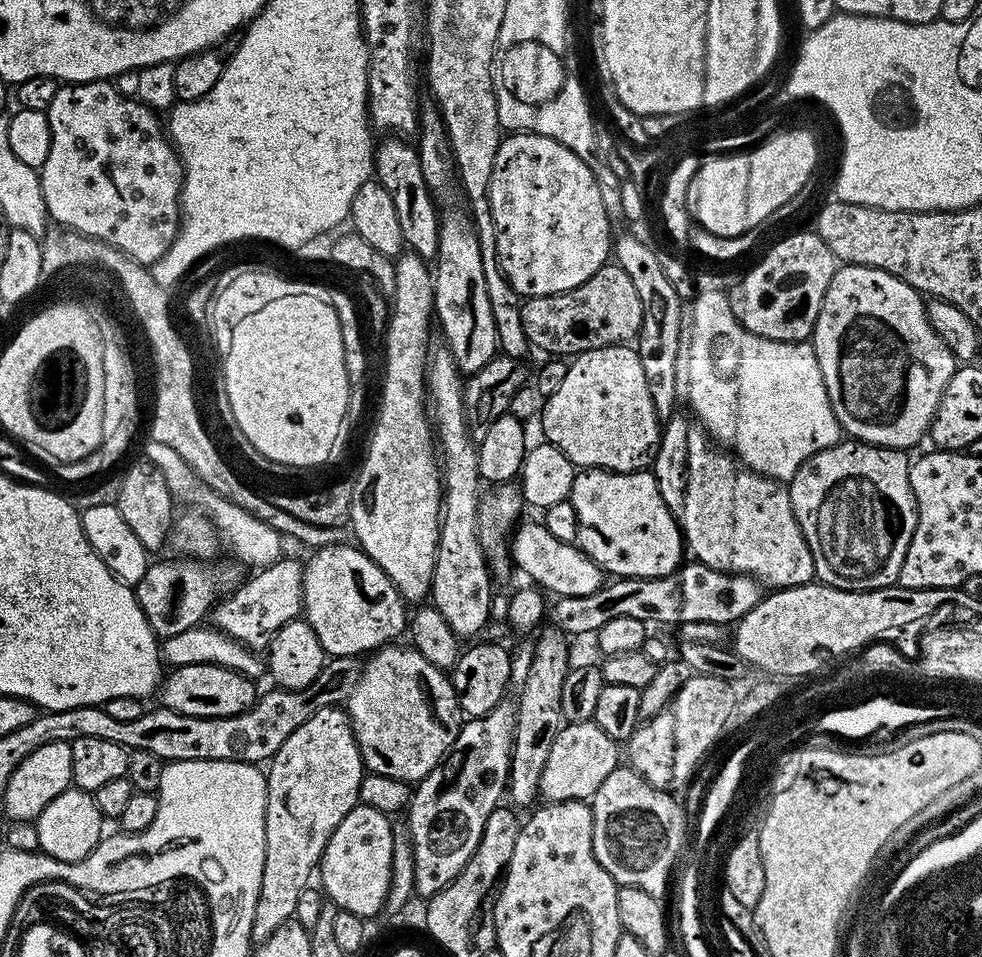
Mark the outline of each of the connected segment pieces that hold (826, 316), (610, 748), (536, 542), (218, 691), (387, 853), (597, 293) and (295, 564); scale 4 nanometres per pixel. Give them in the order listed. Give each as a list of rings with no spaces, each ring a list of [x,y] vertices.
[[[844,264],[837,267],[834,278],[830,278],[830,286],[826,286],[826,298],[822,298],[822,310],[818,314],[818,322],[814,326],[810,343],[814,354],[818,358],[818,366],[822,370],[822,382],[826,386],[826,394],[830,398],[830,406],[834,410],[837,422],[841,429],[849,437],[866,444],[876,444],[879,448],[899,448],[912,450],[912,447],[920,439],[929,435],[932,419],[942,402],[942,394],[950,382],[950,378],[956,373],[958,361],[956,355],[942,342],[934,330],[934,326],[928,320],[926,300],[916,289],[911,288],[906,282],[902,282],[894,274],[883,272],[877,268],[867,268],[857,264]]]
[[[592,720],[577,724],[565,723],[558,738],[554,738],[550,758],[546,758],[546,768],[542,770],[540,796],[548,802],[591,801],[598,786],[602,786],[602,781],[610,774],[610,770],[618,767],[616,748],[618,748],[617,741],[613,740],[610,734],[606,734],[606,730],[599,728]]]
[[[542,522],[521,523],[510,537],[510,560],[529,576],[533,585],[539,586],[553,597],[594,594],[606,582],[606,574],[576,544],[558,542]]]
[[[195,664],[178,666],[163,677],[158,689],[159,703],[178,714],[190,714],[198,718],[230,718],[250,710],[257,702],[257,681],[251,676],[243,676],[226,666],[217,664]]]
[[[358,806],[350,810],[350,814],[346,814],[346,818],[342,818],[342,822],[334,830],[320,858],[318,880],[320,876],[319,883],[322,885],[323,895],[335,902],[337,909],[353,912],[365,918],[371,918],[371,916],[376,918],[381,915],[391,884],[392,823],[393,821],[385,813]]]
[[[609,262],[601,266],[582,286],[574,286],[574,290],[566,290],[549,296],[530,296],[521,303],[522,329],[524,329],[529,345],[533,349],[541,348],[552,358],[571,358],[586,350],[598,350],[602,346],[615,344],[631,345],[639,337],[642,326],[642,301],[638,299],[638,290],[634,286],[630,274],[622,270],[622,266]]]
[[[281,558],[268,568],[251,573],[253,576],[243,581],[235,589],[233,596],[224,604],[217,603],[210,613],[210,620],[230,638],[253,650],[267,649],[268,644],[286,626],[286,622],[297,619],[301,615],[304,596],[302,595],[302,578],[304,570],[301,561]]]

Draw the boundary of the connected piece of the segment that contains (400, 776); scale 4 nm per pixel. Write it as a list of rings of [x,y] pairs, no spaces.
[[[400,642],[376,649],[363,661],[346,711],[365,769],[405,782],[424,780],[440,765],[462,723],[449,673],[428,662],[412,646],[403,648]]]

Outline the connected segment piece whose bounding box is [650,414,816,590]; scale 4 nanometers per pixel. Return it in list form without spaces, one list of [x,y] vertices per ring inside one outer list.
[[[674,414],[663,425],[660,434],[660,445],[656,448],[654,463],[651,465],[650,471],[658,482],[658,490],[662,494],[662,502],[666,502],[666,506],[672,511],[672,517],[676,520],[684,537],[684,543],[687,551],[692,552],[697,561],[706,566],[710,566],[719,572],[730,572],[733,574],[743,574],[752,576],[755,580],[759,580],[761,585],[767,586],[772,590],[782,588],[793,588],[794,586],[802,586],[803,584],[811,584],[816,580],[816,567],[814,566],[814,558],[810,554],[810,546],[806,542],[806,538],[802,534],[802,530],[798,526],[798,522],[794,518],[794,506],[790,506],[790,494],[787,487],[781,481],[772,480],[768,476],[763,476],[750,468],[745,468],[735,455],[729,454],[727,451],[721,450],[714,443],[711,436],[704,431],[703,424],[691,414]]]

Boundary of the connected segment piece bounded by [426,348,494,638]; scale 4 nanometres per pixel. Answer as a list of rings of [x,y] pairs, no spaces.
[[[447,349],[433,351],[430,358],[427,363],[426,392],[430,397],[431,407],[436,407],[436,416],[440,419],[438,444],[441,449],[444,447],[442,484],[446,489],[440,517],[440,537],[433,568],[430,604],[442,614],[442,618],[446,618],[450,630],[454,630],[457,637],[465,638],[478,635],[487,626],[488,616],[493,615],[494,576],[489,569],[488,561],[484,559],[478,534],[478,506],[482,481],[479,477],[478,458],[473,451],[473,441],[472,444],[468,441],[468,422],[464,419],[465,381]]]

